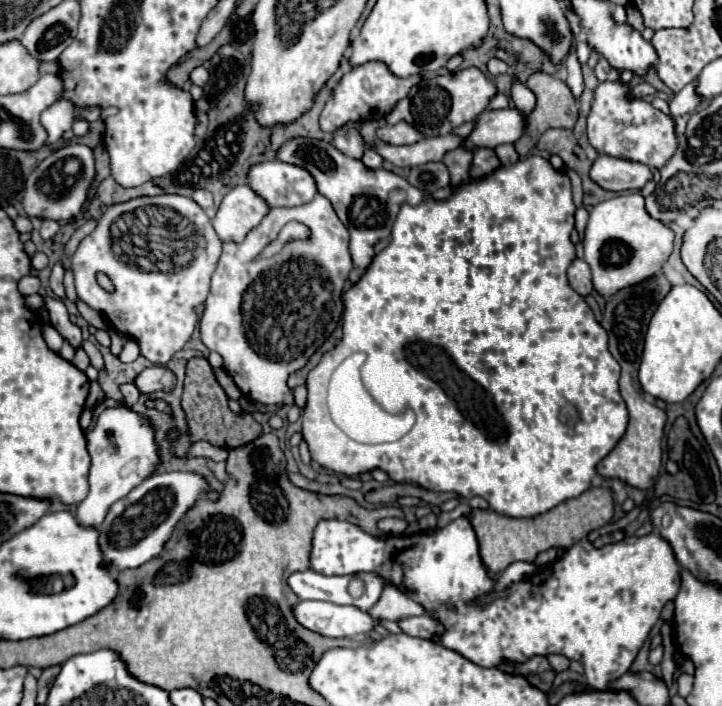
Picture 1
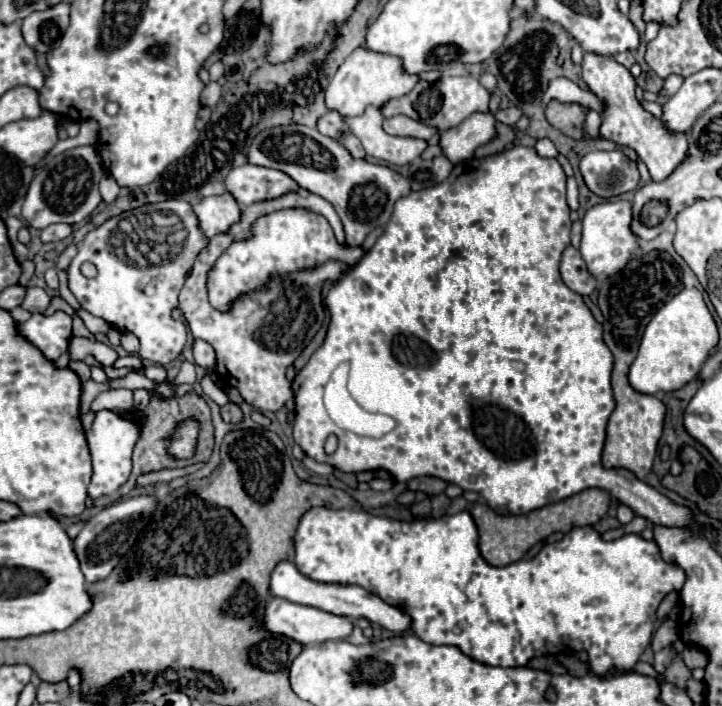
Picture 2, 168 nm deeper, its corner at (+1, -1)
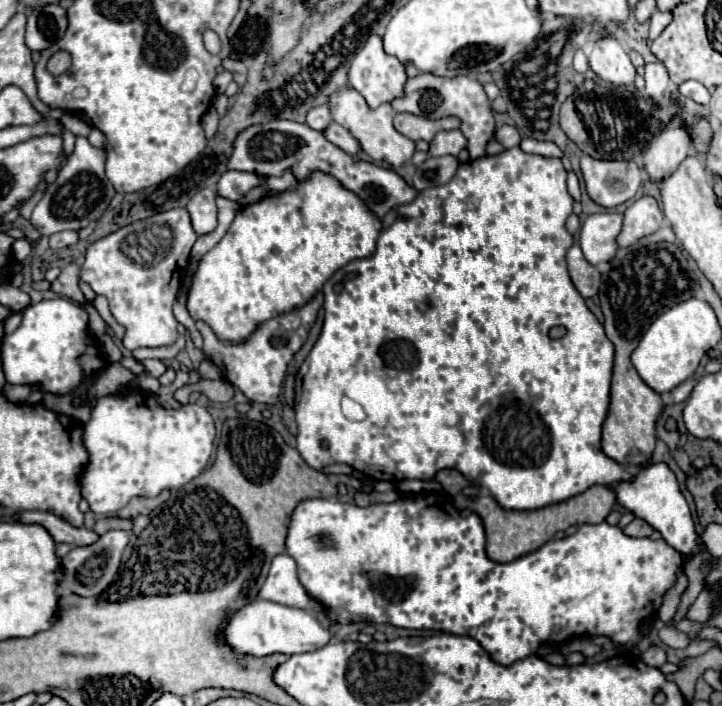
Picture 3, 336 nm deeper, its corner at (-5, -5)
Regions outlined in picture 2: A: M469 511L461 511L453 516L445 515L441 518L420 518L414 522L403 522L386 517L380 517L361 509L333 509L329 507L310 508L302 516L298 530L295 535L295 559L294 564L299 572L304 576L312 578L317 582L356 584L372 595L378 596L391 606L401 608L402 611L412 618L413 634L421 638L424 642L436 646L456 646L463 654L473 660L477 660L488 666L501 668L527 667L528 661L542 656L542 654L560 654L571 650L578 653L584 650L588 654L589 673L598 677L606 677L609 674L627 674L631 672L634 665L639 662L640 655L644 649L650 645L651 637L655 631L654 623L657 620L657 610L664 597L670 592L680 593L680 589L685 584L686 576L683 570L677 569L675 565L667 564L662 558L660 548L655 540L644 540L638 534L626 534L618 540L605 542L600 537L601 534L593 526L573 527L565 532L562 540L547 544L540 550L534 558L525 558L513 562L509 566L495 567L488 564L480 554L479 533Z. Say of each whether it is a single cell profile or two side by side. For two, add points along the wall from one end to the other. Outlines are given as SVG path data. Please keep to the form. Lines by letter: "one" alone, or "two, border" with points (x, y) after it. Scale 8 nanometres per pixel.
A: one

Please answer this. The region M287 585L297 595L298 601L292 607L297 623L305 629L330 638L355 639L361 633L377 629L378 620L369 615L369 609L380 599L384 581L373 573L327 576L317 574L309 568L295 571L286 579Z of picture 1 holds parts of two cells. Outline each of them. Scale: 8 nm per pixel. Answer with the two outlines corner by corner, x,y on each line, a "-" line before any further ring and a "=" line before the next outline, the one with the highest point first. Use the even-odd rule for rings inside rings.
311,568
305,571
295,571
295,573
291,573
291,575
287,577
286,582
291,591
293,591
300,600
317,600
342,606
350,605
366,612
369,612
369,609
377,603
383,588
386,586
384,585
384,581
373,573
327,576
317,574
317,572
=
300,600
292,607
297,623
305,629
330,638
355,639
361,633
377,629
378,620
369,612
350,605
334,605
317,600

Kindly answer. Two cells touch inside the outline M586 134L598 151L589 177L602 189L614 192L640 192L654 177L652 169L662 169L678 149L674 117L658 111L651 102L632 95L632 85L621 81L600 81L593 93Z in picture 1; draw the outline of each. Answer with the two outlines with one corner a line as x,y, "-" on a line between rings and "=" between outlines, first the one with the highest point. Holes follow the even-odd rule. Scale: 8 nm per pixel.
600,81
593,93
586,134
598,154
610,155
662,169
678,149
674,117
658,111
651,102
632,95
632,85
621,81
=
598,154
589,171
589,177
602,189
614,192
640,192
654,177
652,168
628,159

